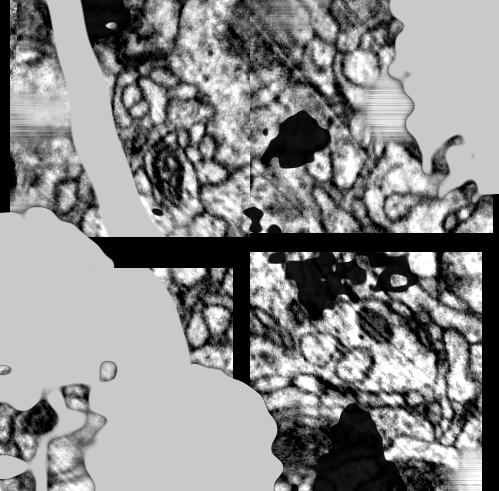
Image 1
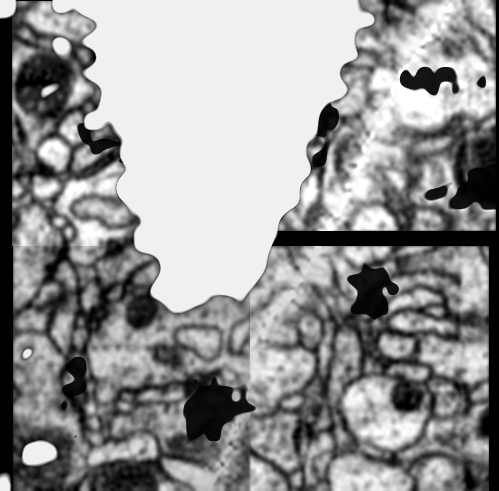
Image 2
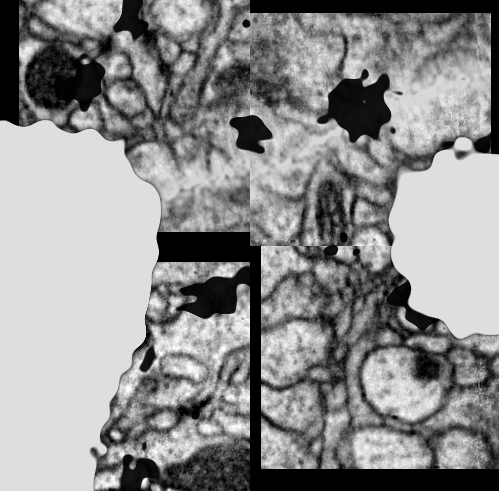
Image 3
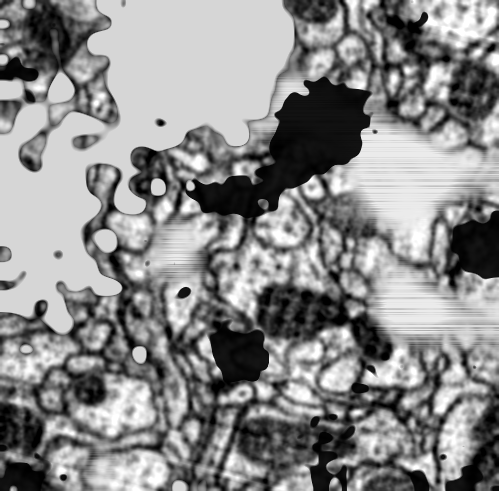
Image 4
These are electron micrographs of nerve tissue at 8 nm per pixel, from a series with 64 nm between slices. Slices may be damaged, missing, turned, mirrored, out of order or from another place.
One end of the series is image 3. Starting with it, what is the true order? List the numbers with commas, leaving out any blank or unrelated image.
3, 2, 1, 4

